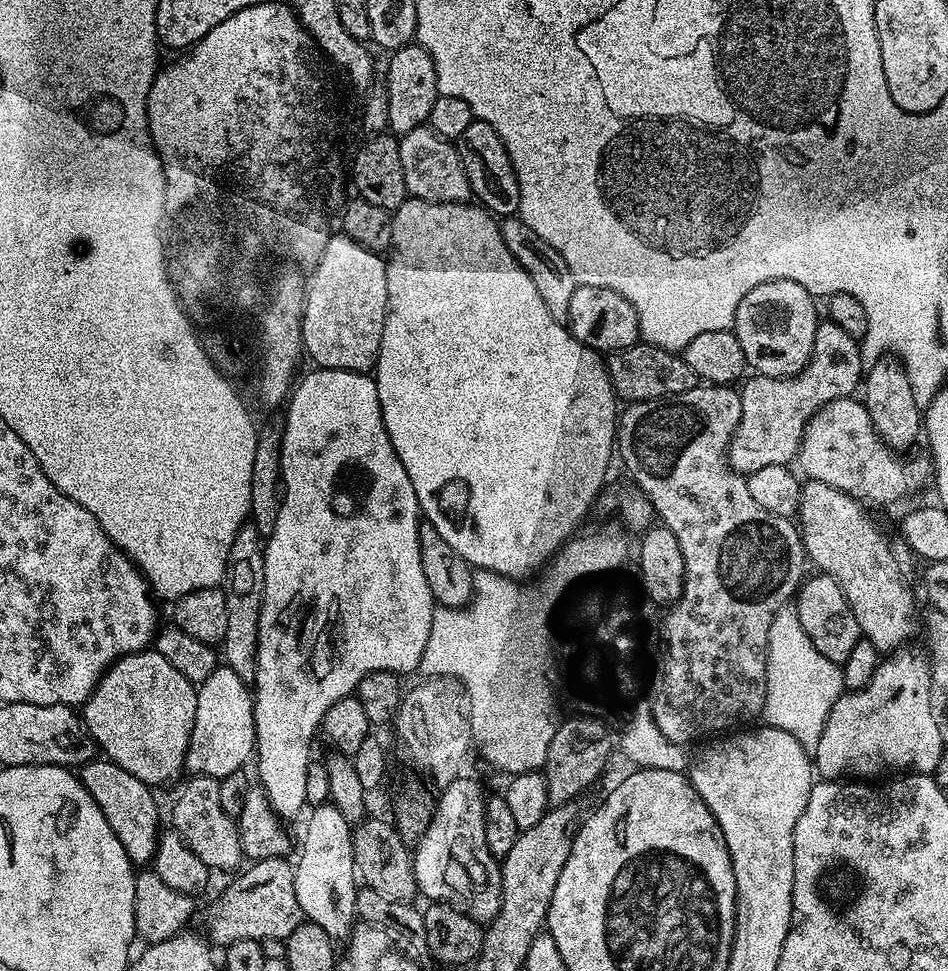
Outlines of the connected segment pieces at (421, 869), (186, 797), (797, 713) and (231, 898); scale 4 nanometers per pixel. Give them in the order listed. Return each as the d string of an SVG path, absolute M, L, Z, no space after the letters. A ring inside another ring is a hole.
M461 774L454 782L443 785L444 793L434 804L428 828L415 841L412 869L419 895L425 896L425 901L453 904L484 926L500 912L504 882L497 865L485 858L489 855L483 826L486 793L478 781L467 780L466 776Z
M189 775L187 779L172 808L171 827L184 839L186 846L190 846L190 850L194 850L198 858L202 858L208 869L216 871L217 868L220 872L228 872L236 867L239 869L240 860L245 859L245 854L236 829L236 820L228 816L226 810L222 810L222 802L218 802L219 779L194 775Z
M795 607L778 610L774 622L770 622L768 635L768 685L763 719L768 719L765 721L773 728L794 734L808 753L815 753L832 716L832 707L841 703L845 691L841 665L814 650L814 642L806 638L806 630L802 630L802 622L798 622Z
M282 856L266 858L249 863L249 868L245 867L239 873L241 876L221 894L220 901L213 906L212 913L208 916L206 936L213 945L227 946L239 940L285 940L287 936L294 934L294 930L298 930L298 926L305 921L304 911L302 906L298 906L298 894L294 894L294 868L291 863L287 864L288 862Z

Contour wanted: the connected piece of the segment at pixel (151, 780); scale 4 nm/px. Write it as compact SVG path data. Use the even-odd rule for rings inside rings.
M155 650L132 652L121 660L115 660L96 683L95 690L82 705L82 723L97 749L126 770L126 774L134 774L134 778L149 786L168 784L179 772L185 771L184 759L198 710L196 689L197 685L178 674L178 670L174 670L174 666L170 666L162 654Z

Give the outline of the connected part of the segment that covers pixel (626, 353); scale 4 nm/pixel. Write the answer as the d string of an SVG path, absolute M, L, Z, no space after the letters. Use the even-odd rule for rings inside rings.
M637 342L626 350L618 350L607 357L606 367L608 377L612 383L612 389L615 390L617 397L621 401L637 404L643 400L662 400L665 397L671 398L678 394L686 394L690 390L698 387L698 378L690 366L686 366L683 355L675 352L667 352L665 348L659 348L653 344Z

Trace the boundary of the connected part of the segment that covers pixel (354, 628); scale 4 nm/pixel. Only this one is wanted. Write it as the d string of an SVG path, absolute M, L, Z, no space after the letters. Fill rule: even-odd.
M313 367L304 377L295 381L286 401L288 413L282 416L284 433L280 447L280 479L282 495L278 522L267 536L263 545L265 562L265 588L258 618L256 676L252 713L256 723L256 746L254 765L260 775L259 787L264 789L270 806L281 821L289 822L306 808L306 770L312 756L312 739L318 736L318 729L324 723L324 715L334 702L353 695L366 675L374 671L388 671L397 674L415 673L422 662L422 650L426 650L426 638L430 638L430 622L434 611L434 601L426 574L422 574L422 554L420 553L420 525L422 513L420 503L414 494L410 474L398 458L394 446L384 429L382 410L378 402L378 386L371 375L337 368Z

